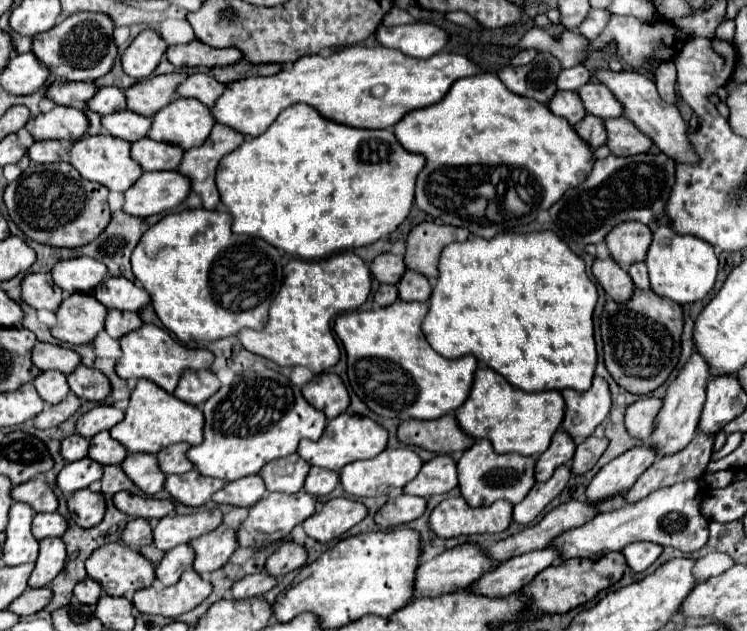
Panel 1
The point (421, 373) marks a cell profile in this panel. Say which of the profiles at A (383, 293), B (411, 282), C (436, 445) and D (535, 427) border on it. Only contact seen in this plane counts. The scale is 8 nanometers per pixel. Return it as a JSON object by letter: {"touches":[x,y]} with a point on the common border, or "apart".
{"A":{"touches":[387,305]},"B":{"touches":[413,300]},"C":{"touches":[427,419]},"D":{"touches":[470,388]}}

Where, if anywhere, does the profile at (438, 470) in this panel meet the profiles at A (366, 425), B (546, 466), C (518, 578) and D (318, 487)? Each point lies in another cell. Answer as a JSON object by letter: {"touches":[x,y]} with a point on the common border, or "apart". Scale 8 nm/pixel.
{"A":"apart","B":"apart","C":"apart","D":"apart"}

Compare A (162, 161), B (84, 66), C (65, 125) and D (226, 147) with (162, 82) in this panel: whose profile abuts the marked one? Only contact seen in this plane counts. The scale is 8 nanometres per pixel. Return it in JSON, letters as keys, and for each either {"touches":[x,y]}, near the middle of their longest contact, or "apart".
{"A":"apart","B":"apart","C":"apart","D":"apart"}

